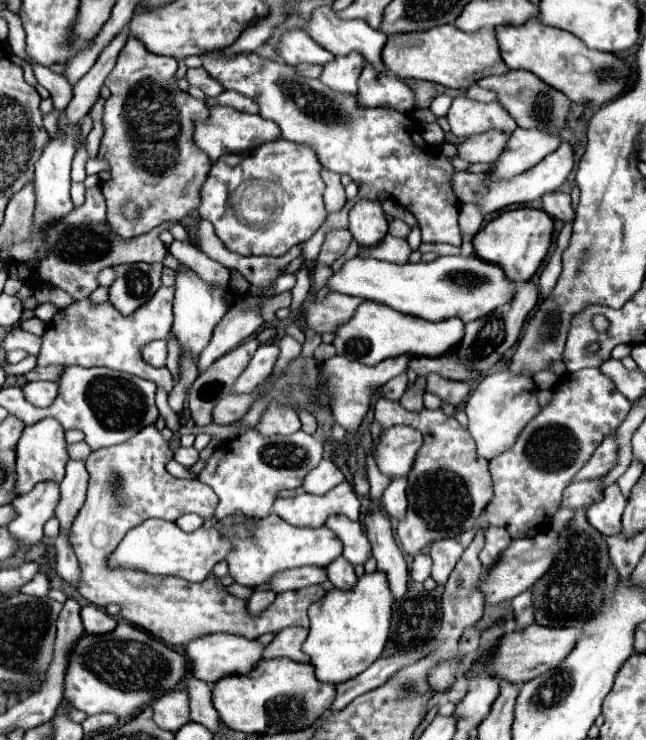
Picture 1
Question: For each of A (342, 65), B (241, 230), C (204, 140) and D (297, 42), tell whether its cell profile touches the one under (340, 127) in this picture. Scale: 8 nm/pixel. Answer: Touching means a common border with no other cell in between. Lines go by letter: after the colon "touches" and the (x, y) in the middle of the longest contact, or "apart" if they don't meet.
A: touches (334, 89)
B: touches (308, 146)
C: touches (274, 122)
D: touches (286, 63)

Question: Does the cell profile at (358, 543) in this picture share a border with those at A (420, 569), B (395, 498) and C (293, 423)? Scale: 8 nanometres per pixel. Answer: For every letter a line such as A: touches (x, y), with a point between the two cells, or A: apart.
A: apart
B: apart
C: apart

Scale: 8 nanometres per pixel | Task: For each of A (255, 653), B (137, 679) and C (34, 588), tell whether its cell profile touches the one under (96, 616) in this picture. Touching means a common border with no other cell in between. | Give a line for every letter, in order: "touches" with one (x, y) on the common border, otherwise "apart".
A: apart
B: touches (103, 633)
C: apart

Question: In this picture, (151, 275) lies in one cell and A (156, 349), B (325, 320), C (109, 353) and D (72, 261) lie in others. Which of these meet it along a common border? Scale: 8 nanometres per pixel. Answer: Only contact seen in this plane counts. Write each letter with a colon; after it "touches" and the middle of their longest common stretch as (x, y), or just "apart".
A: apart
B: apart
C: touches (136, 309)
D: touches (137, 261)

